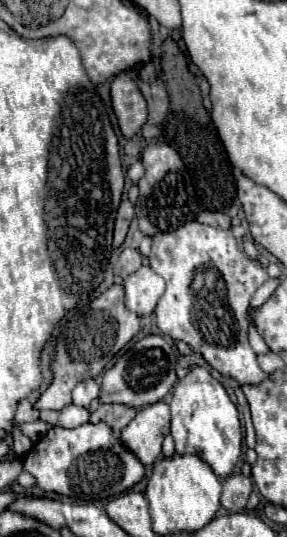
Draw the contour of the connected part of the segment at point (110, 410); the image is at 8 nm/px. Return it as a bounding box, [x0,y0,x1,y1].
[90,404,138,432]

